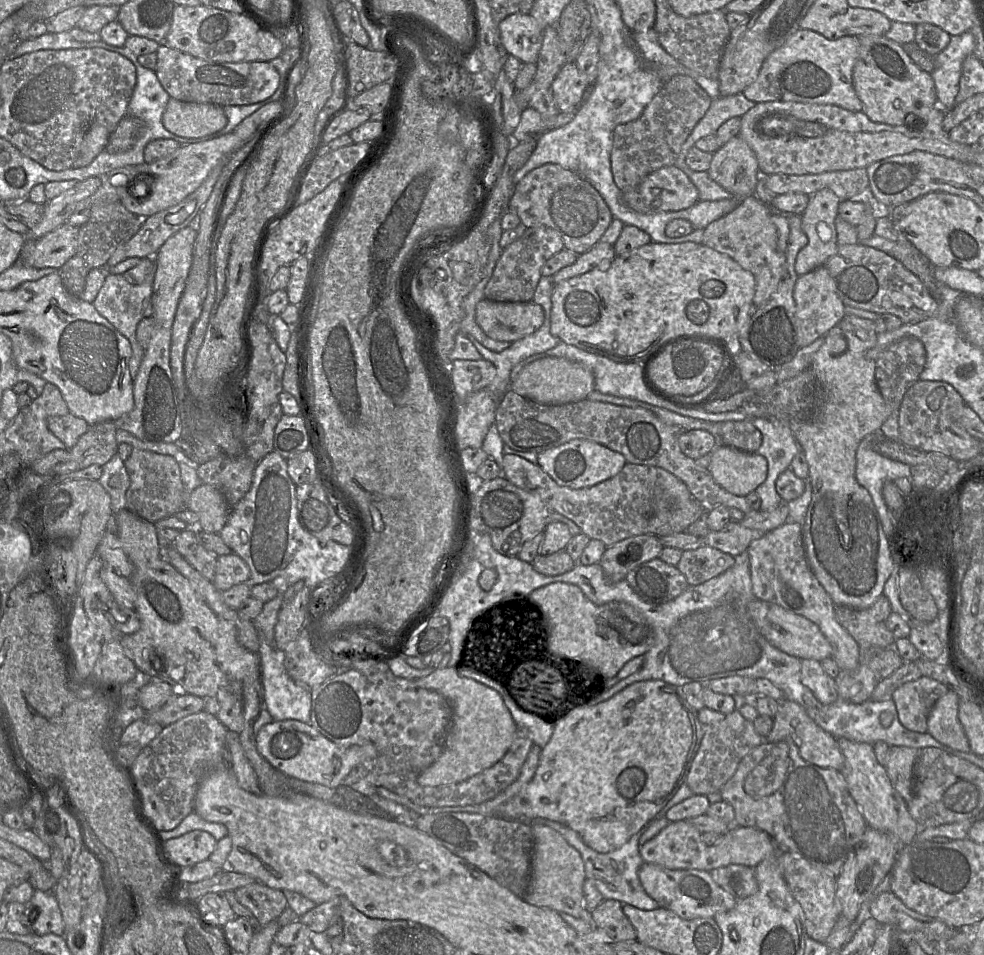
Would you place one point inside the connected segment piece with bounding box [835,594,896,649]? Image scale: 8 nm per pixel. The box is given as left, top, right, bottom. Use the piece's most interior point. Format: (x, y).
(868, 627)

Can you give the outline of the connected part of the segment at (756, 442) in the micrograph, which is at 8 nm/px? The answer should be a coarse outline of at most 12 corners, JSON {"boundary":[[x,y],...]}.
{"boundary":[[751,419],[714,422],[723,445],[756,453],[762,433]]}

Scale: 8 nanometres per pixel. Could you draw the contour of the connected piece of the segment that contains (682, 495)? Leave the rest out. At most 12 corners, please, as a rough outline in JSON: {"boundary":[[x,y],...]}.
{"boundary":[[504,454],[502,473],[606,547],[683,507],[684,482],[626,463],[581,489]]}

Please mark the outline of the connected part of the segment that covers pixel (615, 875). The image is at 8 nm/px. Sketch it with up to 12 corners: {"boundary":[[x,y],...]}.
{"boundary":[[549,819],[556,830],[580,853],[585,881],[604,900],[642,910],[658,903],[638,876],[642,828],[614,851],[599,853],[575,830]]}

